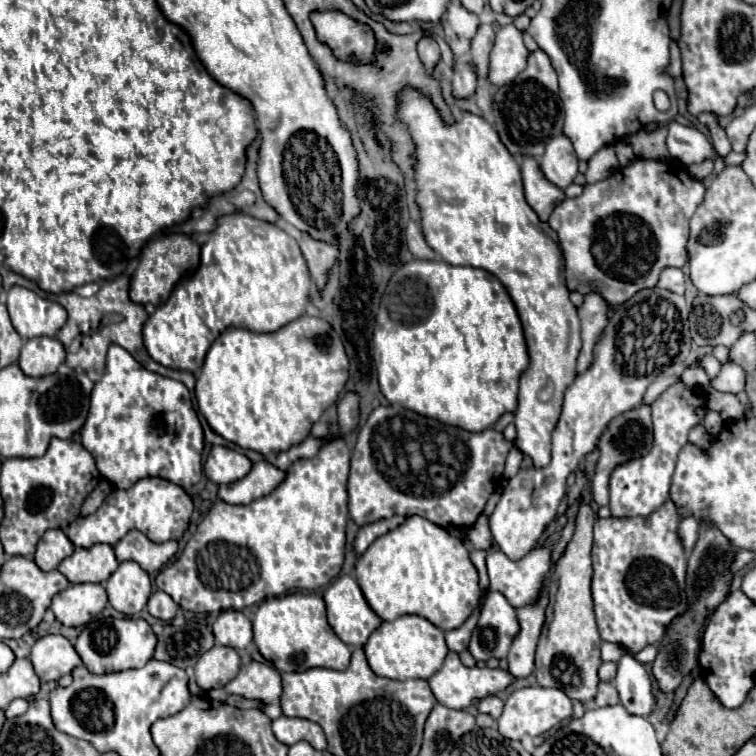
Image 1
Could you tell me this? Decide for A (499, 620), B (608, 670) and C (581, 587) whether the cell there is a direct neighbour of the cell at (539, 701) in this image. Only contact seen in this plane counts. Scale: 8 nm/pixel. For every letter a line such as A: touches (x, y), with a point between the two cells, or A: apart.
A: apart
B: apart
C: touches (554, 687)

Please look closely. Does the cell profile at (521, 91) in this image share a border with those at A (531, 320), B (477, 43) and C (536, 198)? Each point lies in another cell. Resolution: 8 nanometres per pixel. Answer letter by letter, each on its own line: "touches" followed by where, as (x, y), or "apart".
A: touches (503, 143)
B: apart
C: touches (529, 155)

